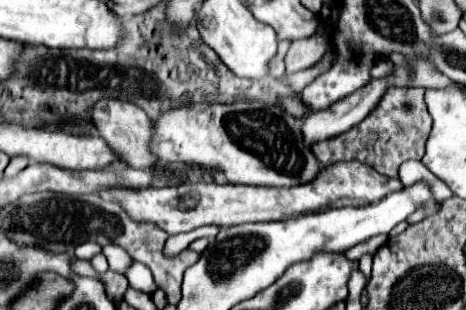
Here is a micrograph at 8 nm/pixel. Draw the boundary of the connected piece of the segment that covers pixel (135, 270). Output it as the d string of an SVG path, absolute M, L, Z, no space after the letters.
M133 260L133 262L131 262L131 266L127 268L125 276L127 276L127 280L129 280L129 286L131 286L131 288L137 288L137 290L147 292L147 294L151 294L151 292L155 292L155 290L157 290L157 286L153 284L151 270L149 270L145 264L137 262L137 260Z

